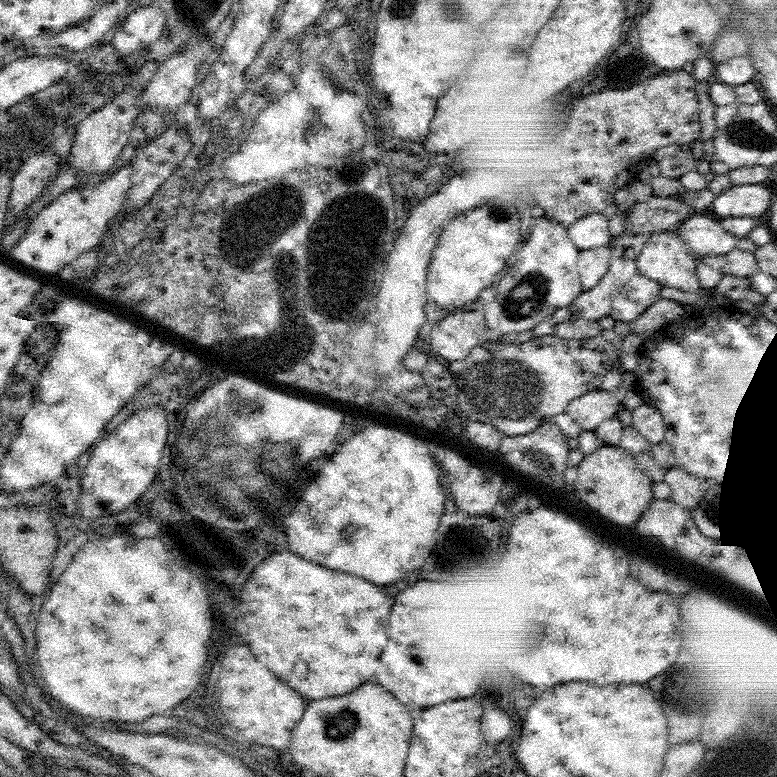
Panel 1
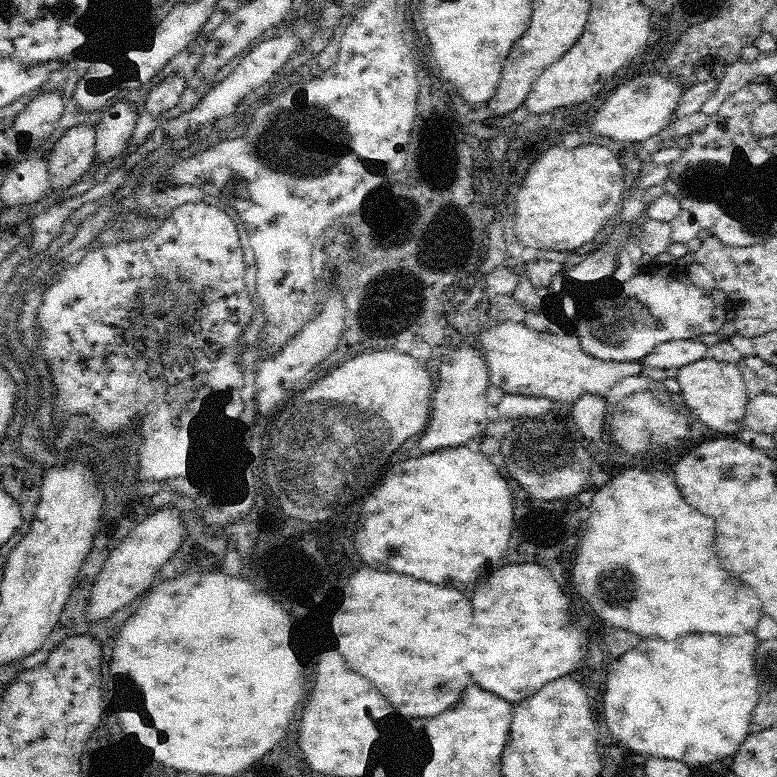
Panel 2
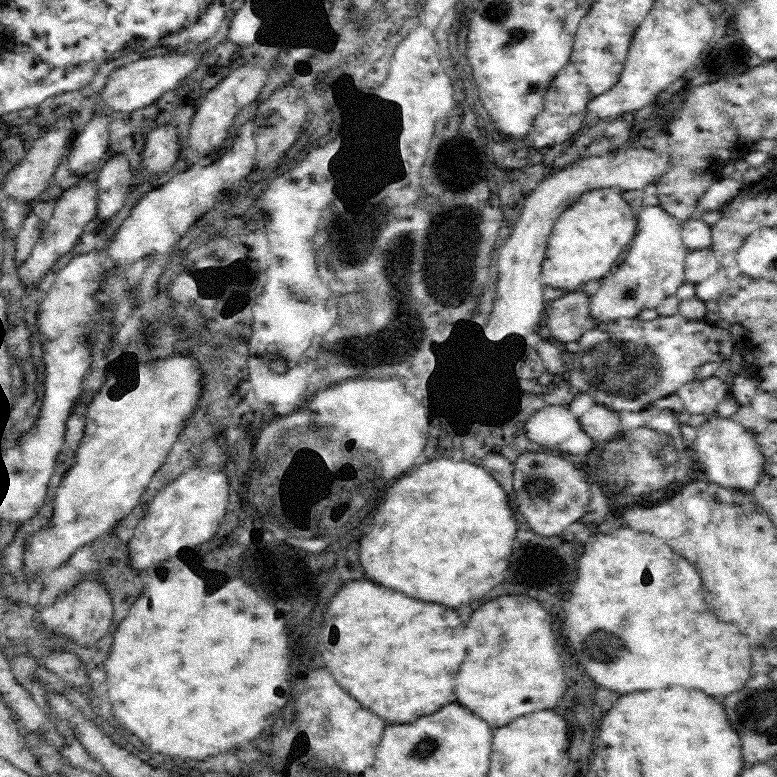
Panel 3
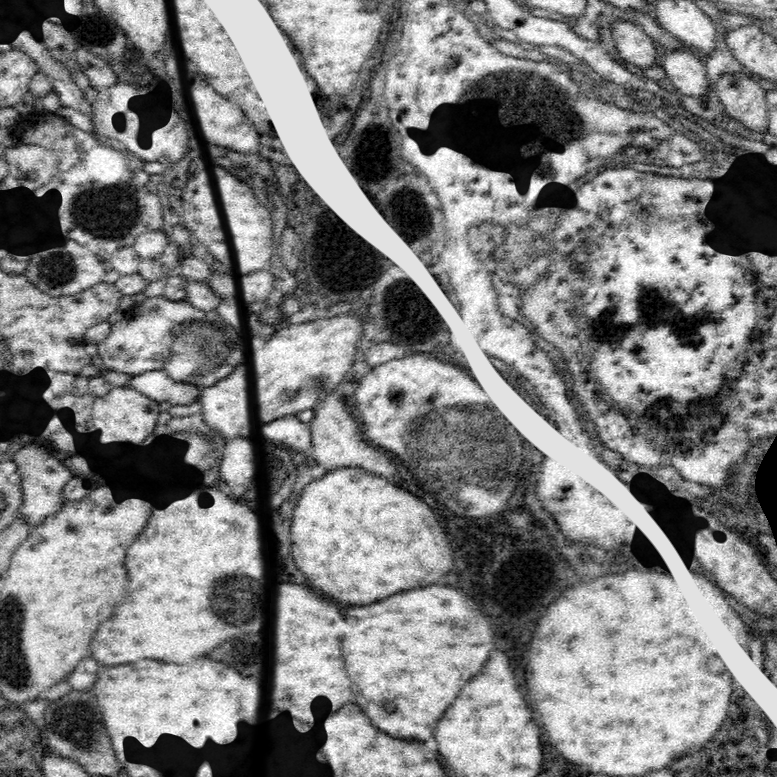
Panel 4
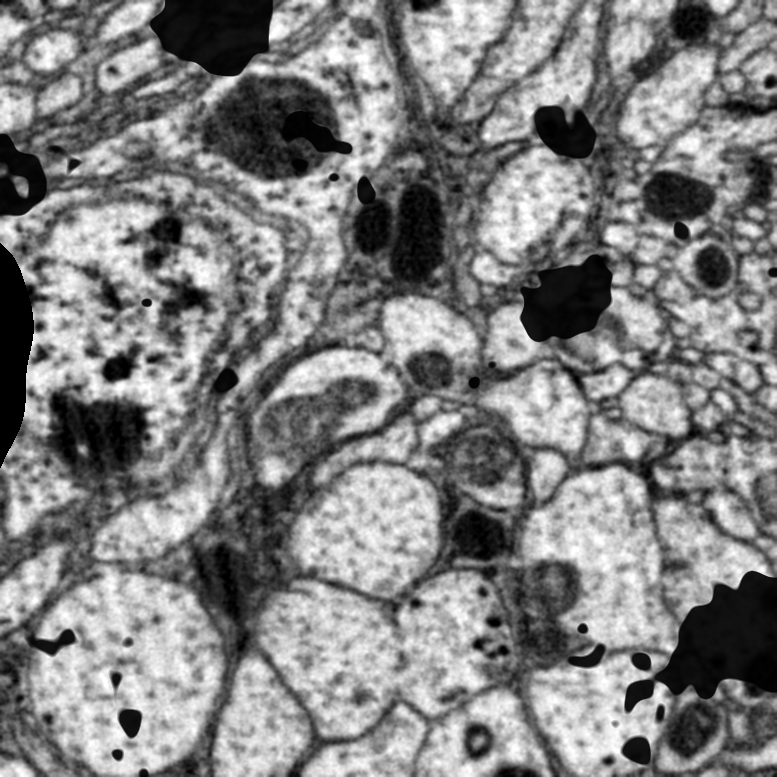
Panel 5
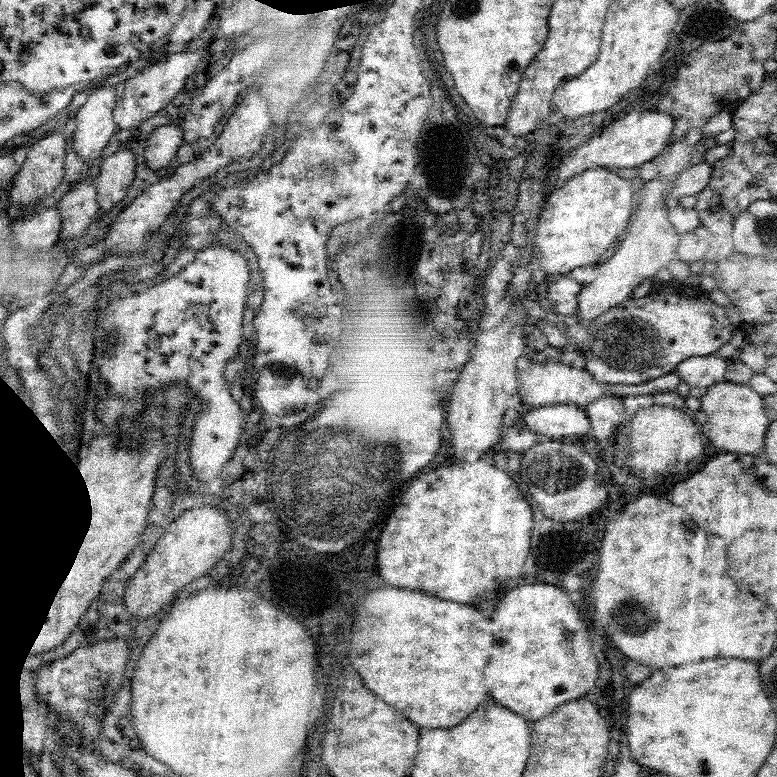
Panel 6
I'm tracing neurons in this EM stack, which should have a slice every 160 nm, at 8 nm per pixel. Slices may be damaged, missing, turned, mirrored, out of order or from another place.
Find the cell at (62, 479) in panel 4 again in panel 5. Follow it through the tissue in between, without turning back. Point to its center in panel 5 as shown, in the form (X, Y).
(730, 513)

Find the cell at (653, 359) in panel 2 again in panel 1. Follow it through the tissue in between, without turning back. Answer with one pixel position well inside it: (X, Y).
(590, 411)

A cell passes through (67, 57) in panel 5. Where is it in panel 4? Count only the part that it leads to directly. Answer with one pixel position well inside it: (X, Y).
(760, 56)

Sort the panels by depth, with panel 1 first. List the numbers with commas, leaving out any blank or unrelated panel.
1, 3, 6, 2, 4, 5

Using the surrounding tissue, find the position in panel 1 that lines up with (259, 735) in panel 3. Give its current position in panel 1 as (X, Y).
(176, 715)

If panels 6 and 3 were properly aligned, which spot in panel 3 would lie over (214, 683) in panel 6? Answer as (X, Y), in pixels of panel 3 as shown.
(181, 665)

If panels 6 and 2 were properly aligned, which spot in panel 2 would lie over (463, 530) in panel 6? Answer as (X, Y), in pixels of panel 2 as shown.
(448, 510)

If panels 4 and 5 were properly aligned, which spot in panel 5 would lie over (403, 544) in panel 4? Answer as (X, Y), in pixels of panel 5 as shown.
(334, 531)

